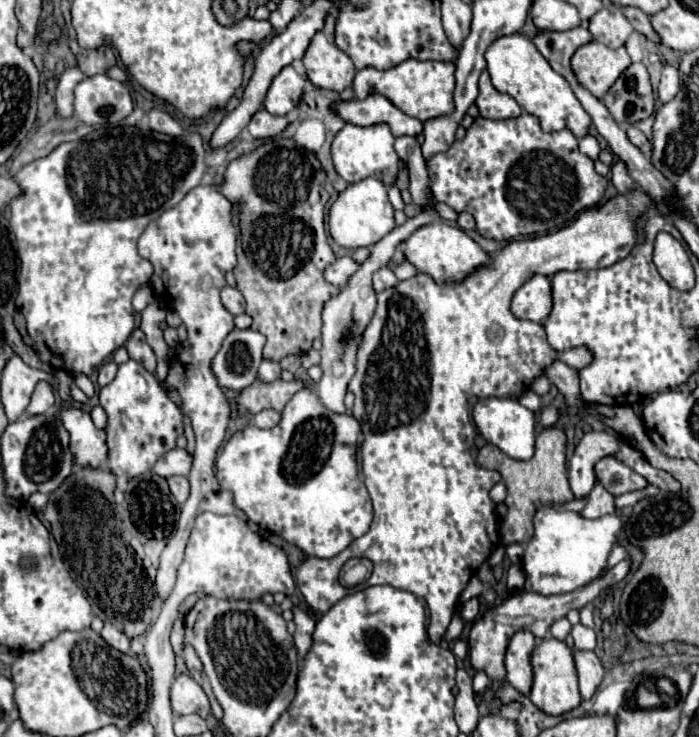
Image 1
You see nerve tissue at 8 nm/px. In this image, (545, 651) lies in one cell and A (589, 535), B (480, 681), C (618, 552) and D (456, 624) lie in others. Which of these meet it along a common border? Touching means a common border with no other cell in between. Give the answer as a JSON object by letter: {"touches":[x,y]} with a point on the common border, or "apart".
{"A":"apart","B":"apart","C":"apart","D":"apart"}

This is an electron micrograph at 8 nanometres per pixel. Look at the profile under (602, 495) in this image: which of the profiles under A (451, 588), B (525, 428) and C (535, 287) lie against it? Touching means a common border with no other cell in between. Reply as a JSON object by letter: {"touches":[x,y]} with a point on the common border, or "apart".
{"A":"apart","B":"apart","C":"apart"}

